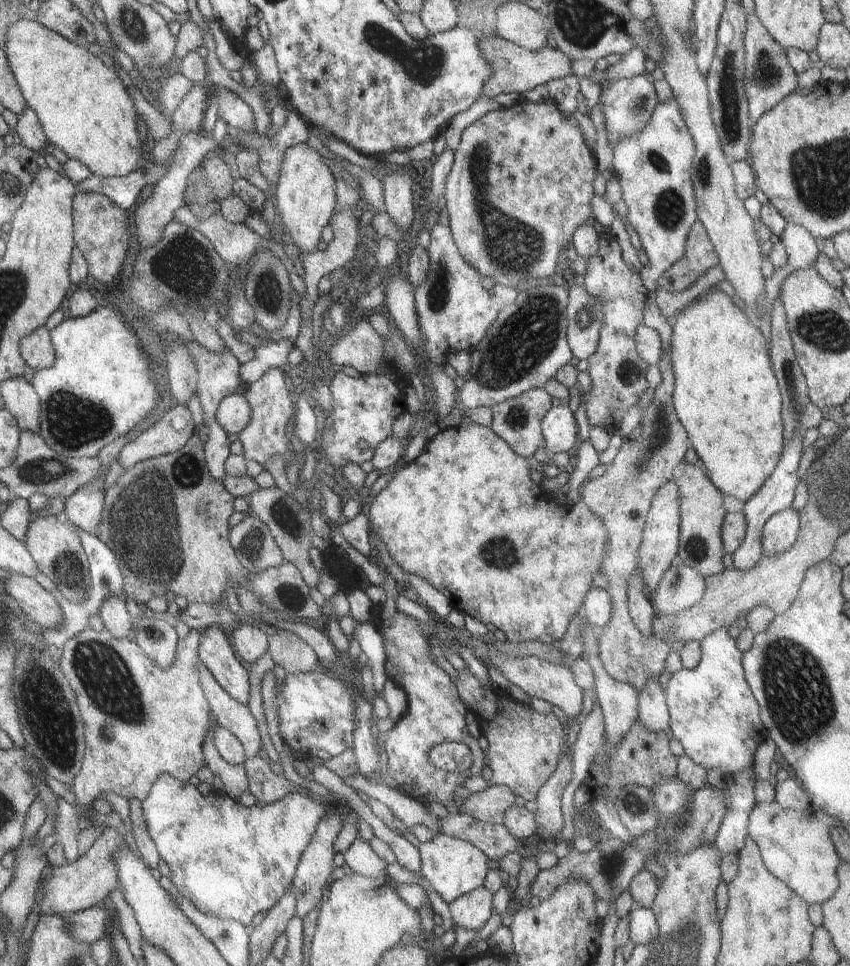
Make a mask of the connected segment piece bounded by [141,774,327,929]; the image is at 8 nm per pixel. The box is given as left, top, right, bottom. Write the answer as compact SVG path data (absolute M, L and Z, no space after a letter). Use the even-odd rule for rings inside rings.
M159 774L159 777L153 782L152 790L148 796L141 802L144 818L147 822L150 836L156 844L160 858L166 862L170 869L170 882L176 887L176 890L188 899L199 911L207 915L214 915L221 919L232 919L243 924L245 928L250 929L251 920L255 914L261 912L265 914L269 911L293 886L293 880L297 869L297 863L310 842L318 823L326 816L327 806L314 796L306 796L302 792L288 793L284 798L272 804L257 802L253 807L244 807L238 800L233 799L228 794L213 792L208 795L202 795L197 787L191 783L183 783L169 774Z

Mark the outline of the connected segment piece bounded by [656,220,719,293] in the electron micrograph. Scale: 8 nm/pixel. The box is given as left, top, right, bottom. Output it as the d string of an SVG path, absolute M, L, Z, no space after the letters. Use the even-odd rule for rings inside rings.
M697 220L689 230L684 256L662 274L657 280L656 288L672 293L682 292L716 264L719 264L719 258L715 248L710 242L705 226Z

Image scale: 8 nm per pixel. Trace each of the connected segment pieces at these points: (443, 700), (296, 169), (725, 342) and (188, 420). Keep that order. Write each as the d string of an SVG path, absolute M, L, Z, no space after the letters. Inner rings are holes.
M395 608L395 612L392 615L393 618L391 619L390 626L384 625L384 620L378 619L375 621L375 624L378 632L380 632L383 637L387 661L390 660L397 672L400 673L400 678L397 677L394 681L396 685L400 686L406 693L407 709L404 716L396 723L394 729L381 737L380 747L385 750L389 760L387 767L388 774L397 781L398 786L401 788L400 792L406 792L406 794L421 803L430 802L430 804L432 804L433 802L440 802L440 804L444 805L446 802L453 800L452 794L454 794L458 788L464 787L465 782L469 778L478 775L481 776L482 769L487 763L485 752L479 745L478 740L467 730L467 724L465 723L467 708L461 701L459 692L452 678L432 660L434 658L432 655L435 650L431 648L426 638L426 627L415 618L399 612L397 608ZM442 742L464 742L464 744L468 746L473 758L473 765L468 771L456 775L450 772L450 770L441 771L434 765L430 765L430 762L428 762L430 750L433 750L436 746L439 746L438 744L442 744Z
M300 143L285 150L278 182L274 185L274 204L277 224L300 247L302 254L315 252L322 228L333 216L336 204L336 178L324 158L308 143Z
M710 291L702 293L692 300L687 308L683 308L671 320L671 359L672 368L675 376L675 387L673 390L673 403L682 426L686 429L691 446L698 454L699 459L706 467L707 477L720 489L722 493L731 494L740 500L747 501L752 495L758 492L758 489L766 482L766 479L774 472L779 458L783 453L783 420L781 417L781 392L778 381L774 376L771 360L768 355L768 341L762 331L760 331L755 319L751 319L740 307L731 301L731 298L723 291Z
M178 404L149 429L122 448L118 460L125 469L142 461L179 451L196 432L188 407Z

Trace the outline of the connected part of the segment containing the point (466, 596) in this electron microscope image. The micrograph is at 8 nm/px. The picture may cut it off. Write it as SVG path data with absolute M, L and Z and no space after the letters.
M464 420L462 424L455 427L447 427L444 430L441 430L437 433L434 438L430 439L425 446L425 449L414 459L412 462L405 463L403 466L398 464L398 468L392 472L394 473L392 479L388 482L388 485L380 491L380 493L373 500L367 500L366 512L369 517L370 524L372 524L372 532L370 535L384 542L386 548L388 549L388 554L391 556L392 560L402 568L404 572L409 572L418 576L418 578L424 578L428 580L436 590L439 590L448 598L449 603L451 604L452 609L459 610L465 614L469 614L472 618L482 622L482 624L494 624L496 628L499 628L504 632L506 638L513 643L519 643L524 641L538 641L541 643L556 643L562 640L563 636L566 634L569 622L571 618L582 609L585 596L588 594L588 591L594 587L592 585L592 578L594 574L598 574L603 569L603 560L607 554L607 547L609 546L608 537L607 537L607 528L605 524L601 521L601 518L594 514L587 504L584 504L582 500L577 503L570 504L561 504L556 498L553 498L550 492L542 484L537 484L530 477L530 465L526 462L524 457L521 457L519 454L516 454L511 446L508 446L508 443L500 438L490 427L485 427L470 421Z

